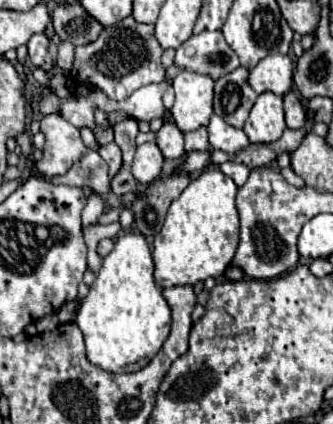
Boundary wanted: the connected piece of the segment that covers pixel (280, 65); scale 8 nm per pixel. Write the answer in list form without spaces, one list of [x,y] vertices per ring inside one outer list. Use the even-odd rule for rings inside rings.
[[[270,54],[250,70],[250,86],[258,94],[274,92],[278,96],[284,96],[292,90],[292,74],[294,62],[290,56]]]

